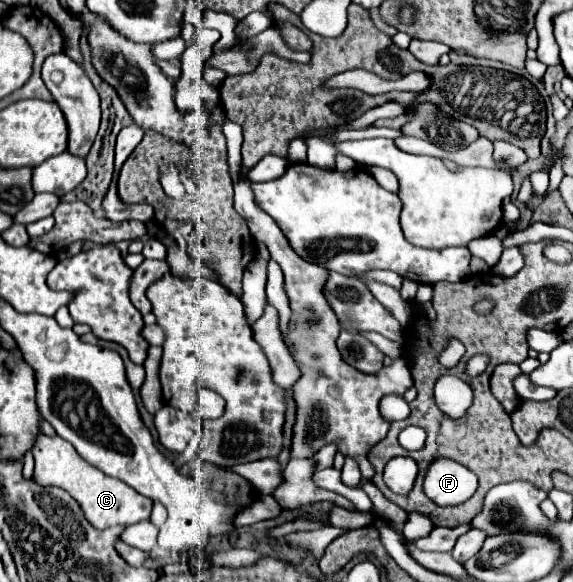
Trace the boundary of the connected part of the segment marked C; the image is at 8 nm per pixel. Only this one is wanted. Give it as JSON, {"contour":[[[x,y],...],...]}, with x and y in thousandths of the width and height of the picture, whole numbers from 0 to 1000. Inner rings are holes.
{"contour":[[[70,747],[63,758],[63,768],[56,775],[63,806],[59,806],[59,826],[70,830],[73,837],[105,837],[133,857],[147,878],[147,888],[161,899],[168,909],[185,909],[195,902],[223,905],[234,899],[244,899],[262,888],[269,861],[237,847],[230,837],[213,830],[209,823],[188,820],[157,796],[150,796],[136,775],[112,754],[105,751],[80,751]]]}

